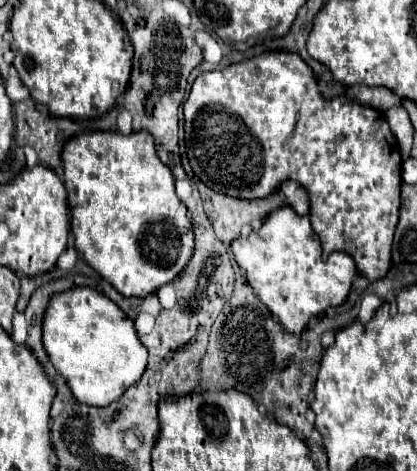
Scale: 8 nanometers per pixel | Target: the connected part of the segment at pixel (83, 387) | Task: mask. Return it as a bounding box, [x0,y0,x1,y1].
[43,287,147,407]

